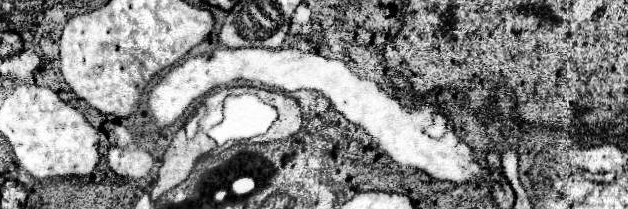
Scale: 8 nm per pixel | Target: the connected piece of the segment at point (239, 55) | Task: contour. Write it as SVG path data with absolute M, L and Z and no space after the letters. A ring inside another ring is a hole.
M218 47L212 53L198 57L188 57L184 63L172 67L160 77L160 81L148 93L148 111L154 123L162 129L176 123L188 105L204 97L216 87L234 85L236 81L260 83L264 87L274 87L284 93L298 89L312 89L330 99L332 107L342 113L350 123L362 127L374 141L376 149L390 157L400 167L414 167L438 181L466 183L482 179L482 167L474 161L472 149L460 141L450 127L448 119L438 113L434 105L424 105L424 111L418 107L404 107L396 97L388 95L384 87L376 81L356 75L344 61L328 59L318 53L304 53L294 47L286 49L226 49Z

